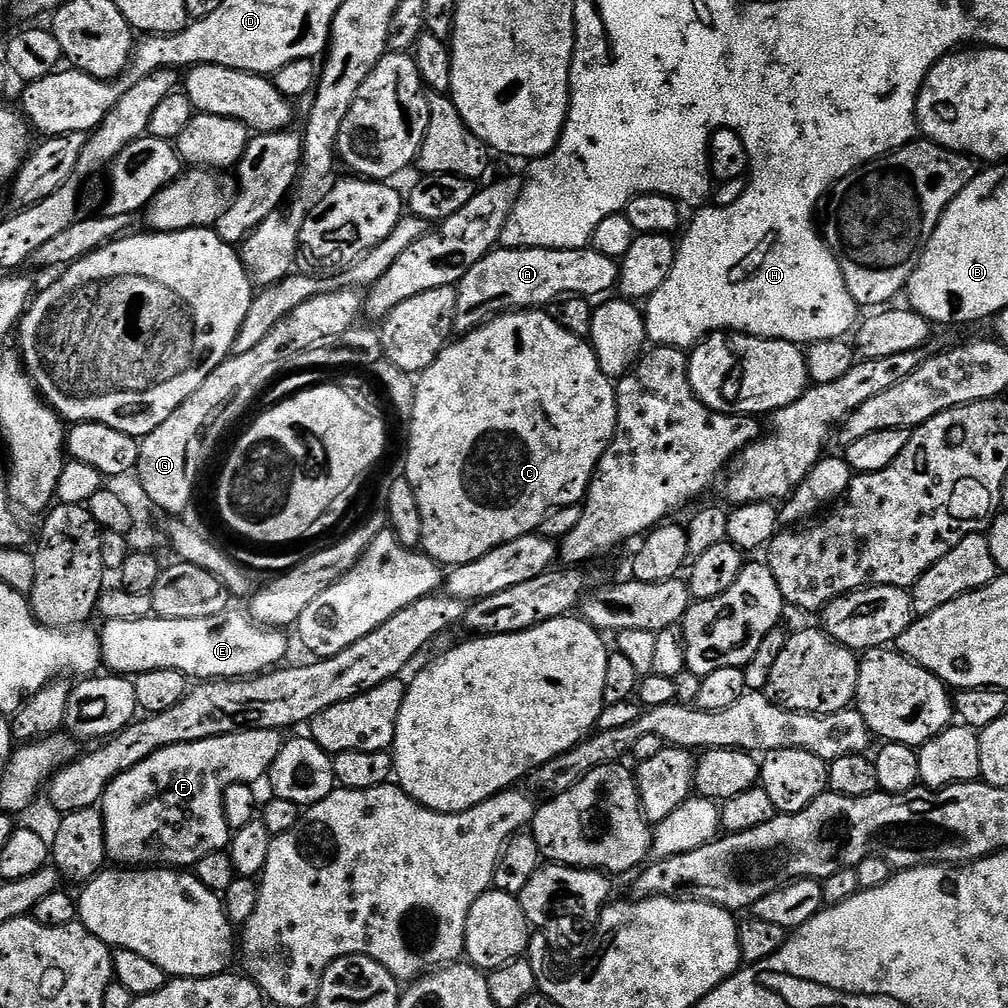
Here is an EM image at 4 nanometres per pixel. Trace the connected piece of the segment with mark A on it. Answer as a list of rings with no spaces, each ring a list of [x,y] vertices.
[[[500,246],[486,253],[460,279],[456,288],[456,314],[452,326],[457,333],[463,334],[506,312],[540,310],[565,298],[603,297],[608,294],[603,292],[611,288],[613,291],[619,280],[619,263],[606,254],[598,254],[591,246],[574,250]]]

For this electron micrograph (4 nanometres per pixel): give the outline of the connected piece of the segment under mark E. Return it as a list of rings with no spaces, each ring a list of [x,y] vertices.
[[[225,610],[210,618],[193,620],[109,620],[98,632],[100,659],[109,673],[125,678],[150,670],[178,670],[196,682],[251,678],[283,665],[288,652],[285,633],[261,626],[240,612]]]

